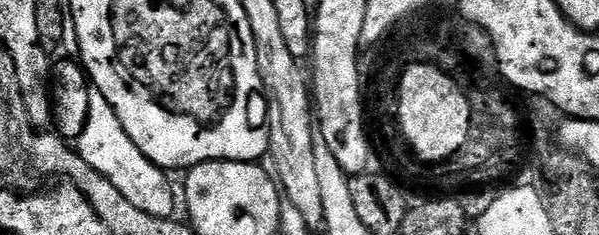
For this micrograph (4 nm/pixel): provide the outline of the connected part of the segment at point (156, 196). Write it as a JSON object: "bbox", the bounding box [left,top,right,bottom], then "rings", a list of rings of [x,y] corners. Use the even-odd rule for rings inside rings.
{"bbox":[76,89,175,218],"rings":[[[91,89],[90,91],[87,122],[82,134],[76,139],[76,149],[79,156],[93,170],[100,172],[108,180],[112,180],[112,184],[120,188],[120,196],[136,204],[140,212],[148,212],[148,216],[160,216],[161,218],[175,217],[174,190],[170,187],[169,180],[166,179],[169,178],[167,171],[157,166],[152,160],[148,160],[148,156],[144,156],[144,152],[140,152],[136,144],[132,144],[112,104],[104,100],[99,90]]]}

